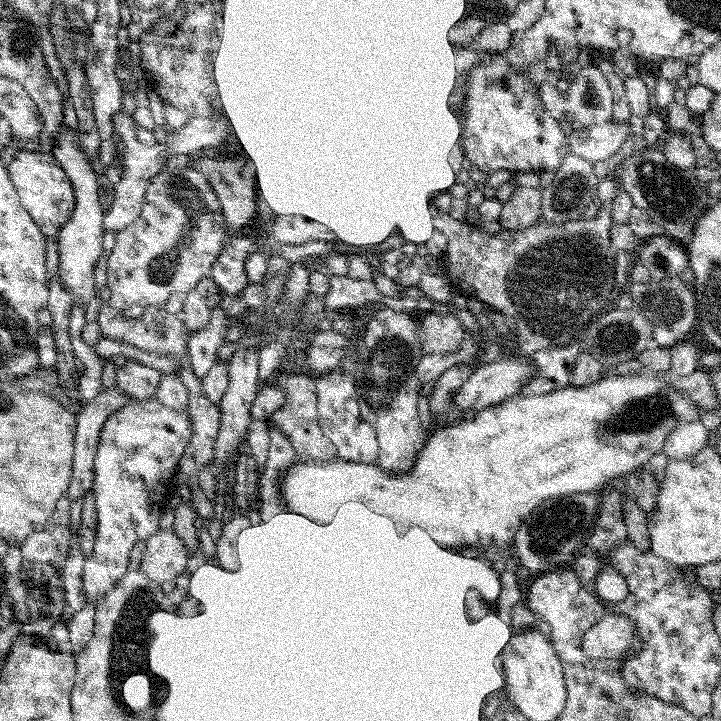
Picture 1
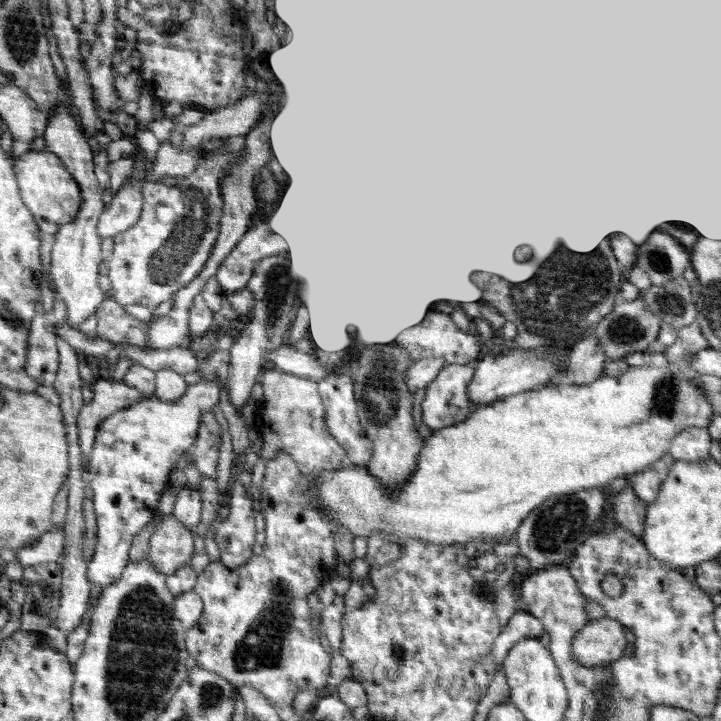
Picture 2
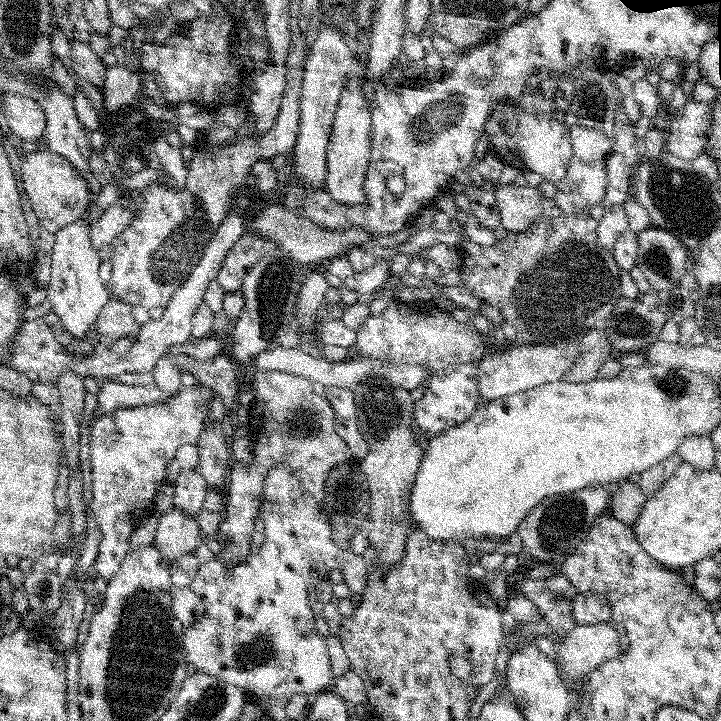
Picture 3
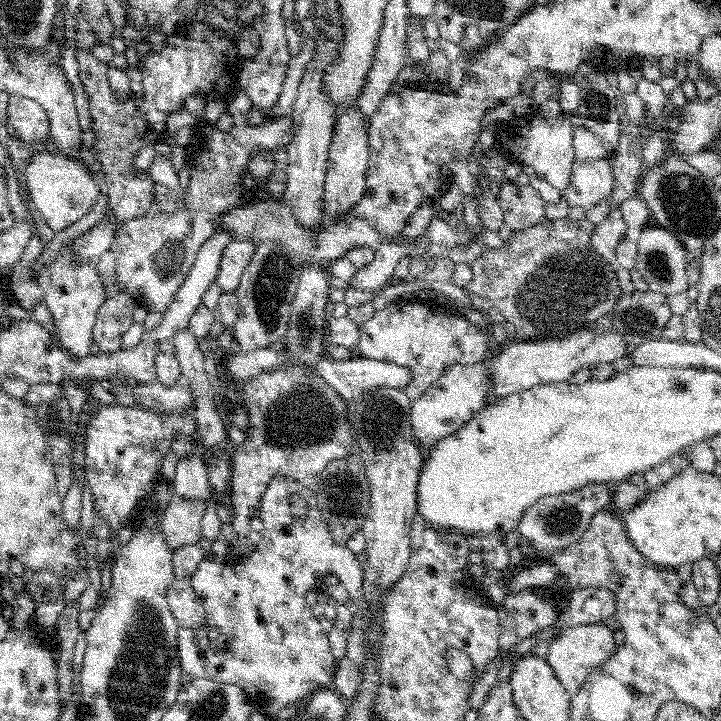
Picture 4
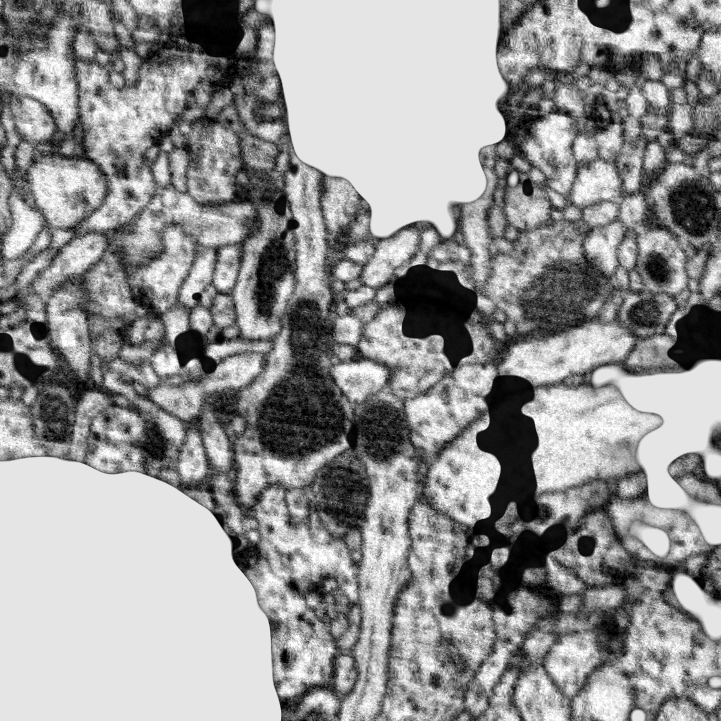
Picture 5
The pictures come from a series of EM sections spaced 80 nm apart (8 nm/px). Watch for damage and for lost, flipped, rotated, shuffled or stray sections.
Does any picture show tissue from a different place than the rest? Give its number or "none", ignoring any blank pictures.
none

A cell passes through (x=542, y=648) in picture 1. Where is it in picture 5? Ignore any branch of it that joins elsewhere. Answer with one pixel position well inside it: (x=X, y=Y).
(x=547, y=712)

